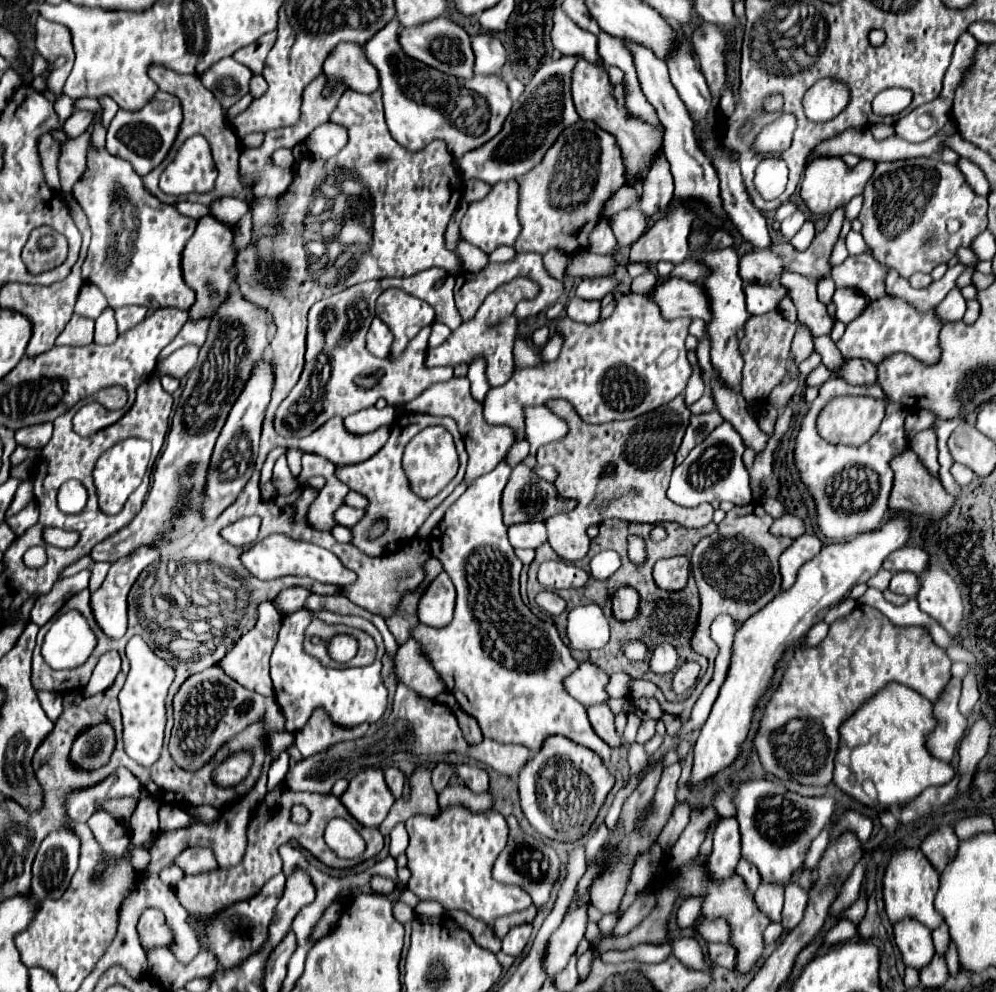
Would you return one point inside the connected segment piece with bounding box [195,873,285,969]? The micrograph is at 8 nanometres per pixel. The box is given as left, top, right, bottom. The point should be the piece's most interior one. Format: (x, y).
(234, 936)

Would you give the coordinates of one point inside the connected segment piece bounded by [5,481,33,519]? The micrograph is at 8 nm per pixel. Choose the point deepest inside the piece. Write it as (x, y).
(23, 496)

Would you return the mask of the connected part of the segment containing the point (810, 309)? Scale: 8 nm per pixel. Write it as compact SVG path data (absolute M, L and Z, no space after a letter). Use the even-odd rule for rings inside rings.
M783 271L779 279L781 287L787 289L793 305L797 307L797 319L813 335L829 335L833 319L827 315L825 305L817 299L817 283L793 271Z

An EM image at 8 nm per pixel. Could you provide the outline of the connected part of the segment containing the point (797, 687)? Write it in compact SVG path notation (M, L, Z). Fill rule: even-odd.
M859 605L847 617L831 623L827 637L815 645L797 645L793 657L787 663L787 669L781 677L779 687L775 687L771 699L765 705L765 713L755 733L753 745L759 753L763 769L779 779L789 779L805 785L827 785L833 779L833 757L839 743L839 725L873 693L877 693L885 683L897 681L911 687L929 701L935 701L951 679L949 673L951 659L933 639L925 633L923 627L901 627L891 623L879 609L869 605Z

